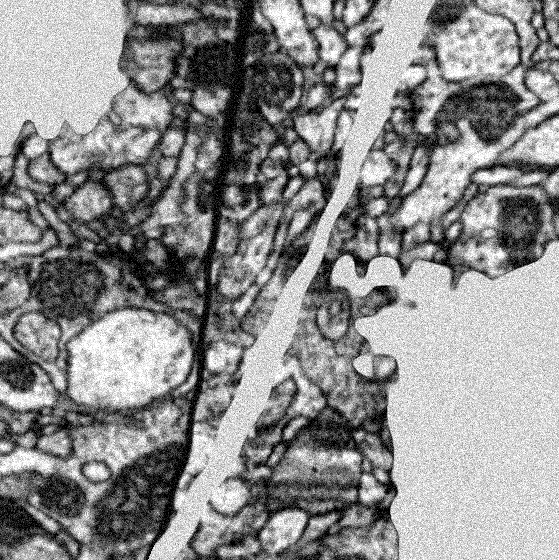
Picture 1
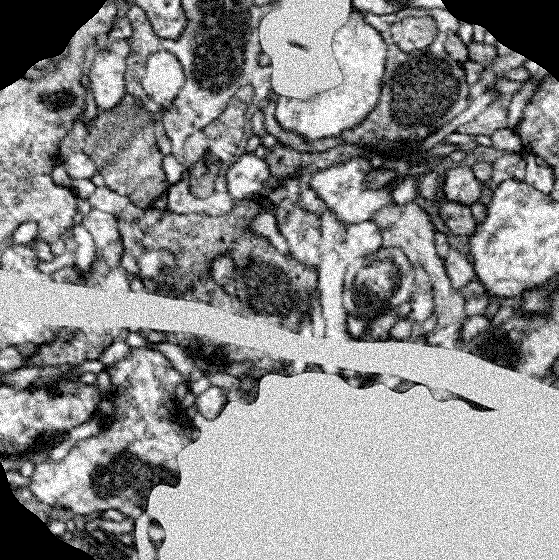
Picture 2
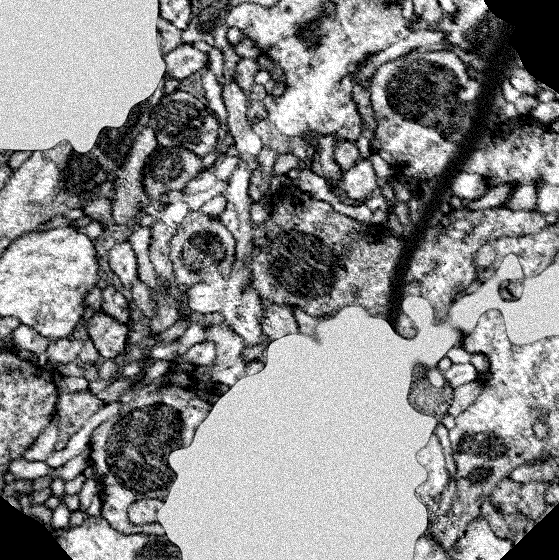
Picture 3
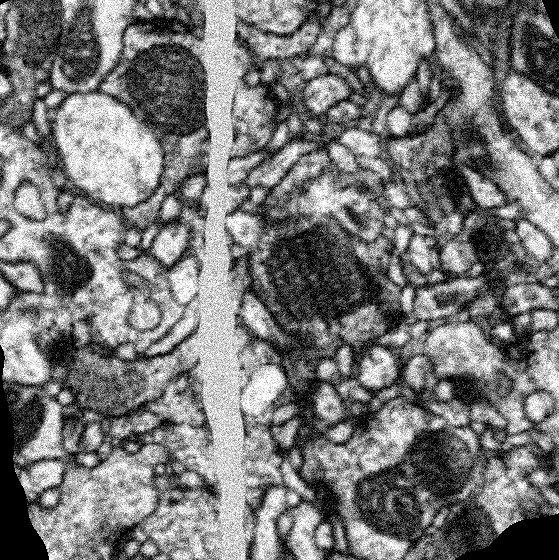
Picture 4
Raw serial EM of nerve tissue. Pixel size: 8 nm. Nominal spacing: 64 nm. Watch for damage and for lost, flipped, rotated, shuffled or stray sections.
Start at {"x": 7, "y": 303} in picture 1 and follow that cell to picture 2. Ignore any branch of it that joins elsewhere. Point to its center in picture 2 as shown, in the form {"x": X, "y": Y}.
{"x": 457, "y": 50}

